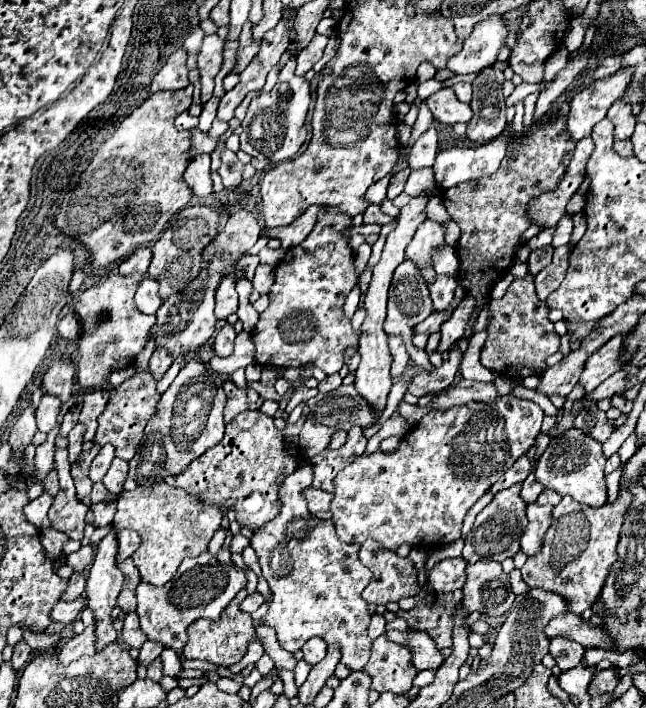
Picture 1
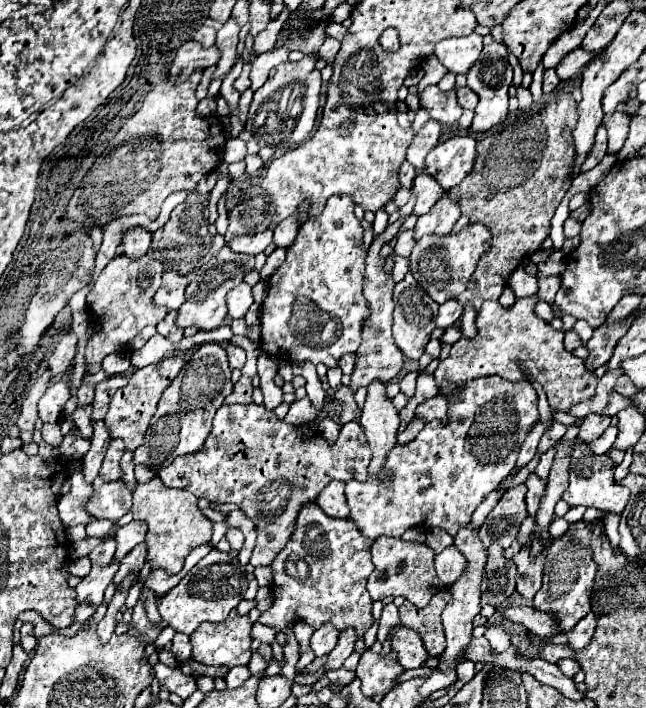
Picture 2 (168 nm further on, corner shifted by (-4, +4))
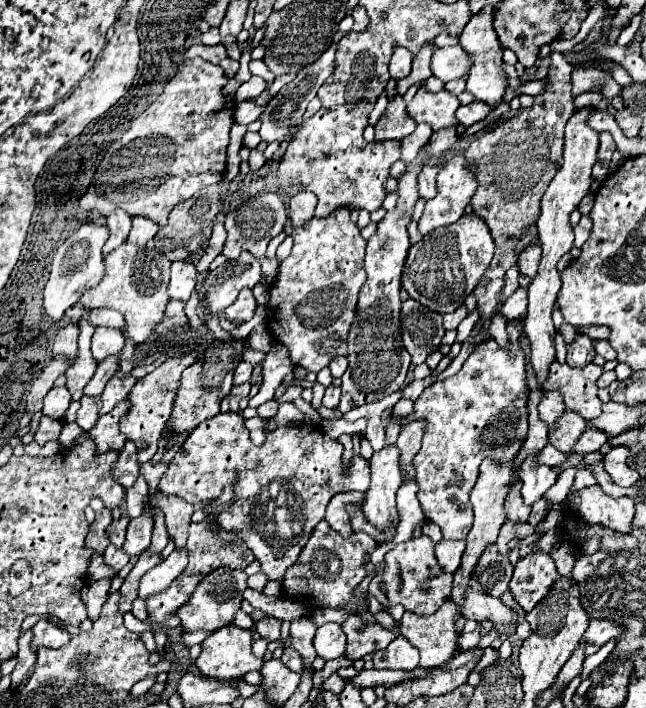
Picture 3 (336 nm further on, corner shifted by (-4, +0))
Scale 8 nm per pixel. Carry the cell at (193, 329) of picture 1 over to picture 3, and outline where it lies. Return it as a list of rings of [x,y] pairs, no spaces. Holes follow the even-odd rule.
[[[242,252],[240,258],[224,262],[206,280],[208,308],[212,314],[224,314],[242,288],[254,288],[260,282],[260,260],[250,252]]]

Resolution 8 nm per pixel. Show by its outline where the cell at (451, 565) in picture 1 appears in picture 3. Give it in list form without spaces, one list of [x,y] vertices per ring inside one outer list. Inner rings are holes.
[[[440,540],[436,544],[436,558],[438,558],[442,570],[456,572],[460,566],[464,548],[466,548],[466,540]]]

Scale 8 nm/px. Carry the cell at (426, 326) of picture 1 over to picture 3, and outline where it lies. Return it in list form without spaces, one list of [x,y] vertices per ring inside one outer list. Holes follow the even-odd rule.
[[[460,306],[460,308],[458,308],[456,312],[452,312],[452,314],[444,314],[444,328],[446,328],[446,330],[456,330],[458,324],[460,324],[466,316],[468,316],[466,306]]]

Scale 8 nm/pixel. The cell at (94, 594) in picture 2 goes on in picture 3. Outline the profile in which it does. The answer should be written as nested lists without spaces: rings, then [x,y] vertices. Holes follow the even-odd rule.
[[[110,544],[104,552],[104,562],[108,566],[112,566],[114,570],[122,570],[122,566],[126,566],[128,560],[130,560],[130,556],[122,548],[116,548],[114,544]]]

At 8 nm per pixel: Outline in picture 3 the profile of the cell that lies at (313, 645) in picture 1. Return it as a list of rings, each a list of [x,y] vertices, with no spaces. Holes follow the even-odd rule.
[[[332,622],[320,626],[314,636],[314,648],[316,648],[316,654],[324,660],[334,660],[344,656],[346,634],[342,632],[342,626]]]

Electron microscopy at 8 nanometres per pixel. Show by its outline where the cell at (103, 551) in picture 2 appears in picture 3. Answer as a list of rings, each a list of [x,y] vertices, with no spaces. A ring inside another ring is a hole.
[[[120,516],[120,518],[116,518],[110,526],[108,526],[108,538],[110,538],[110,542],[112,544],[116,544],[116,546],[122,546],[122,542],[124,542],[124,536],[126,536],[126,528],[128,528],[128,524],[130,524],[130,516]]]

